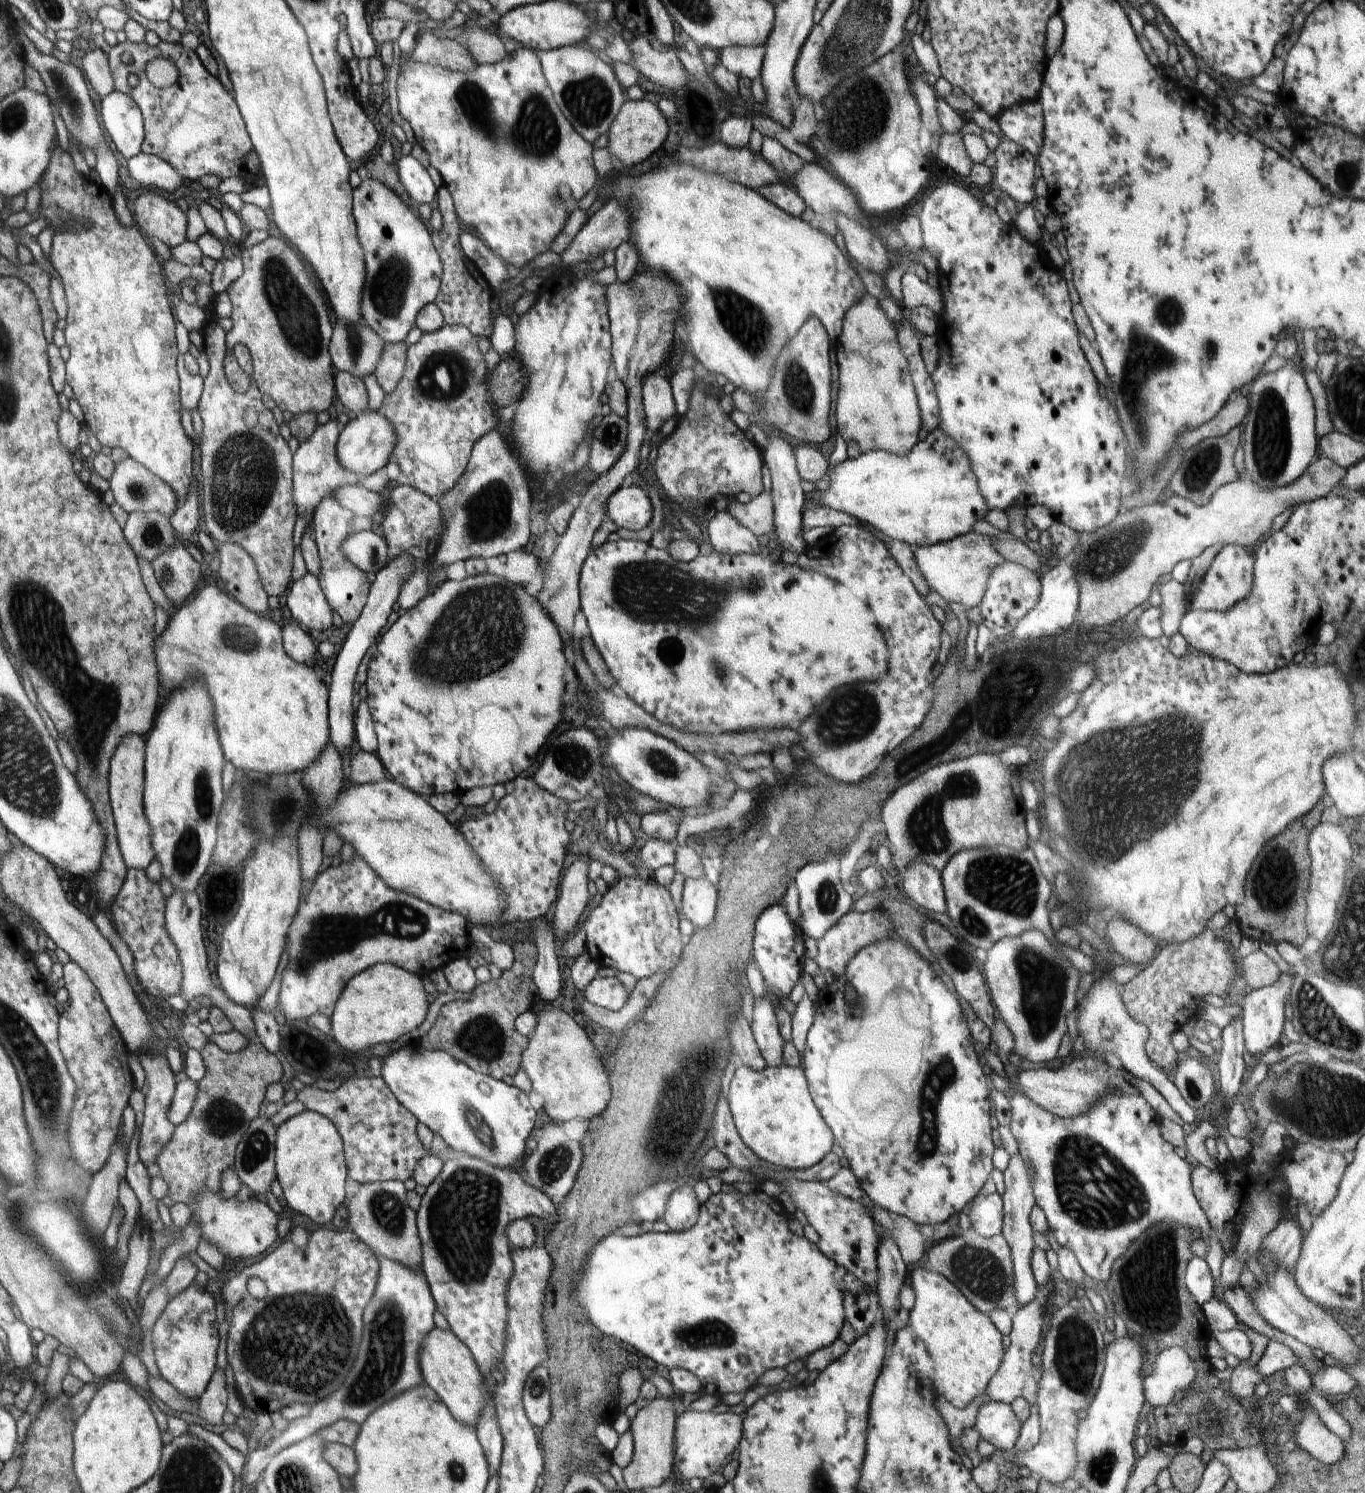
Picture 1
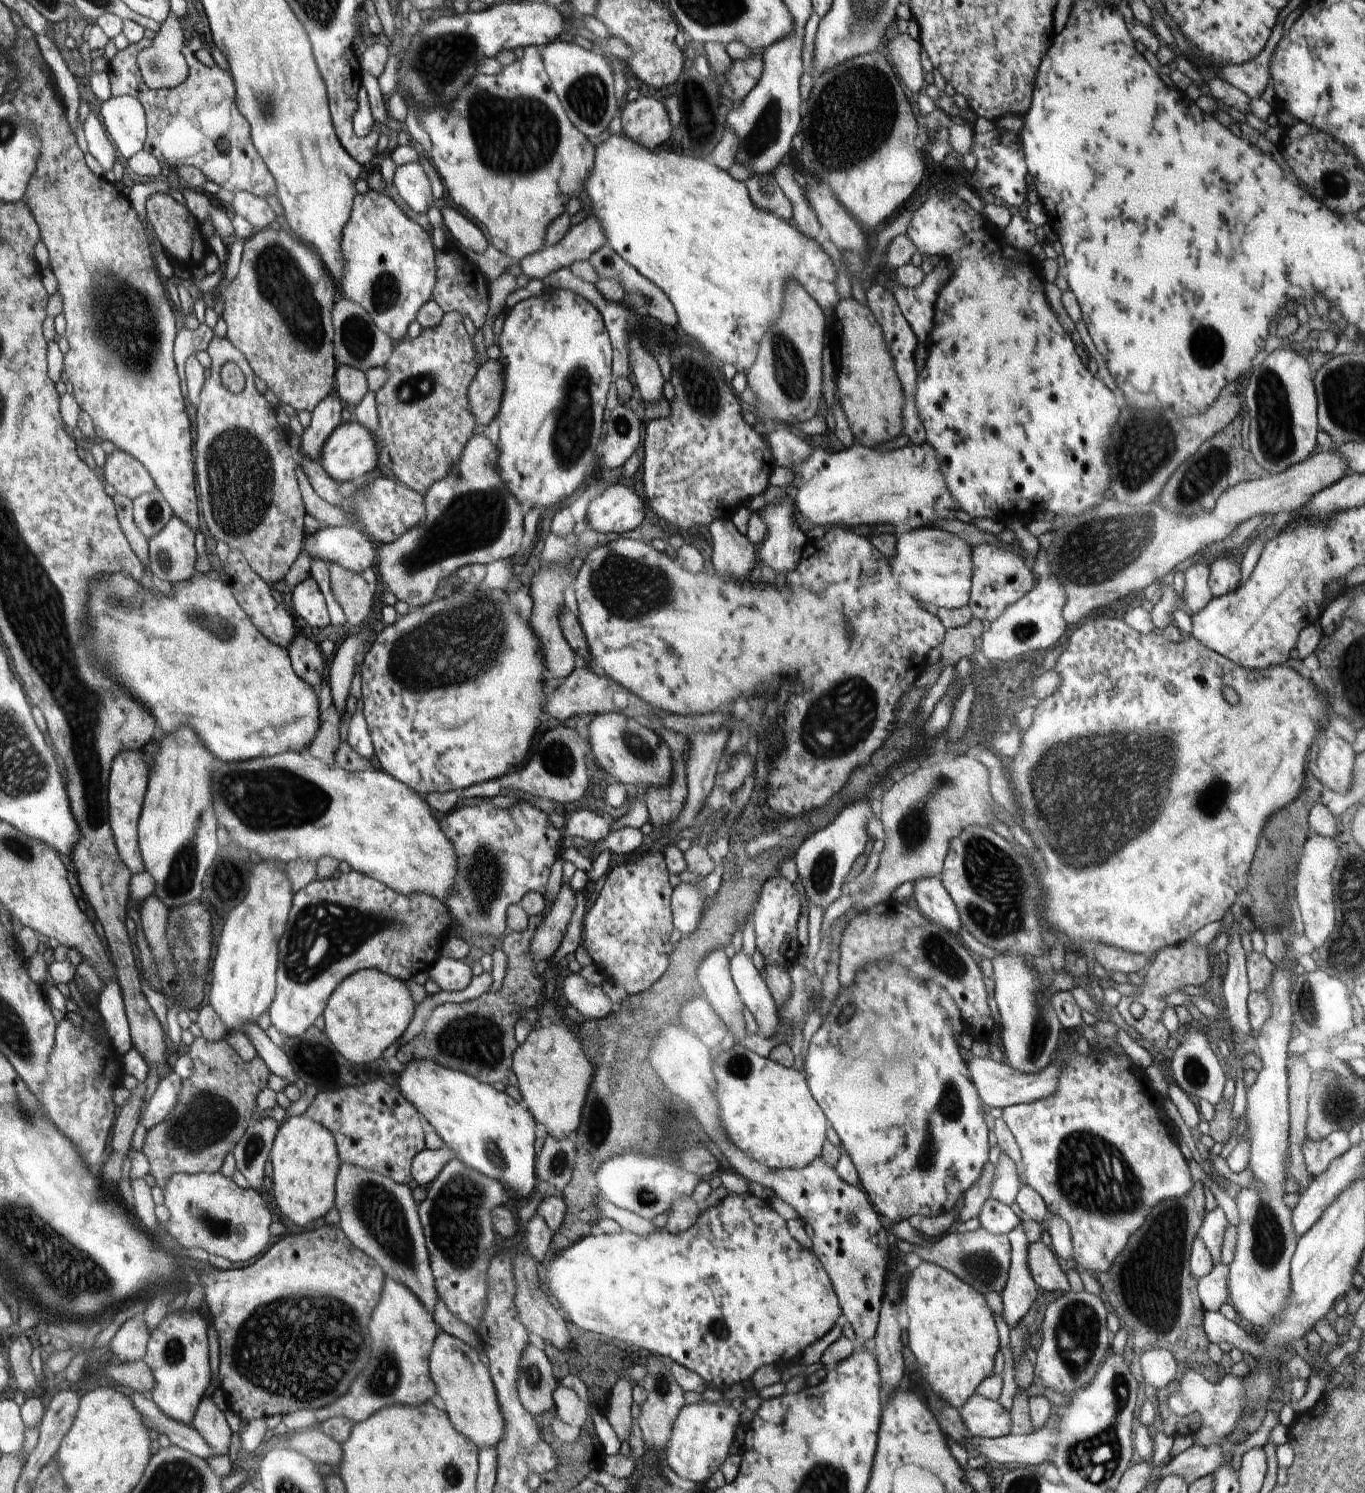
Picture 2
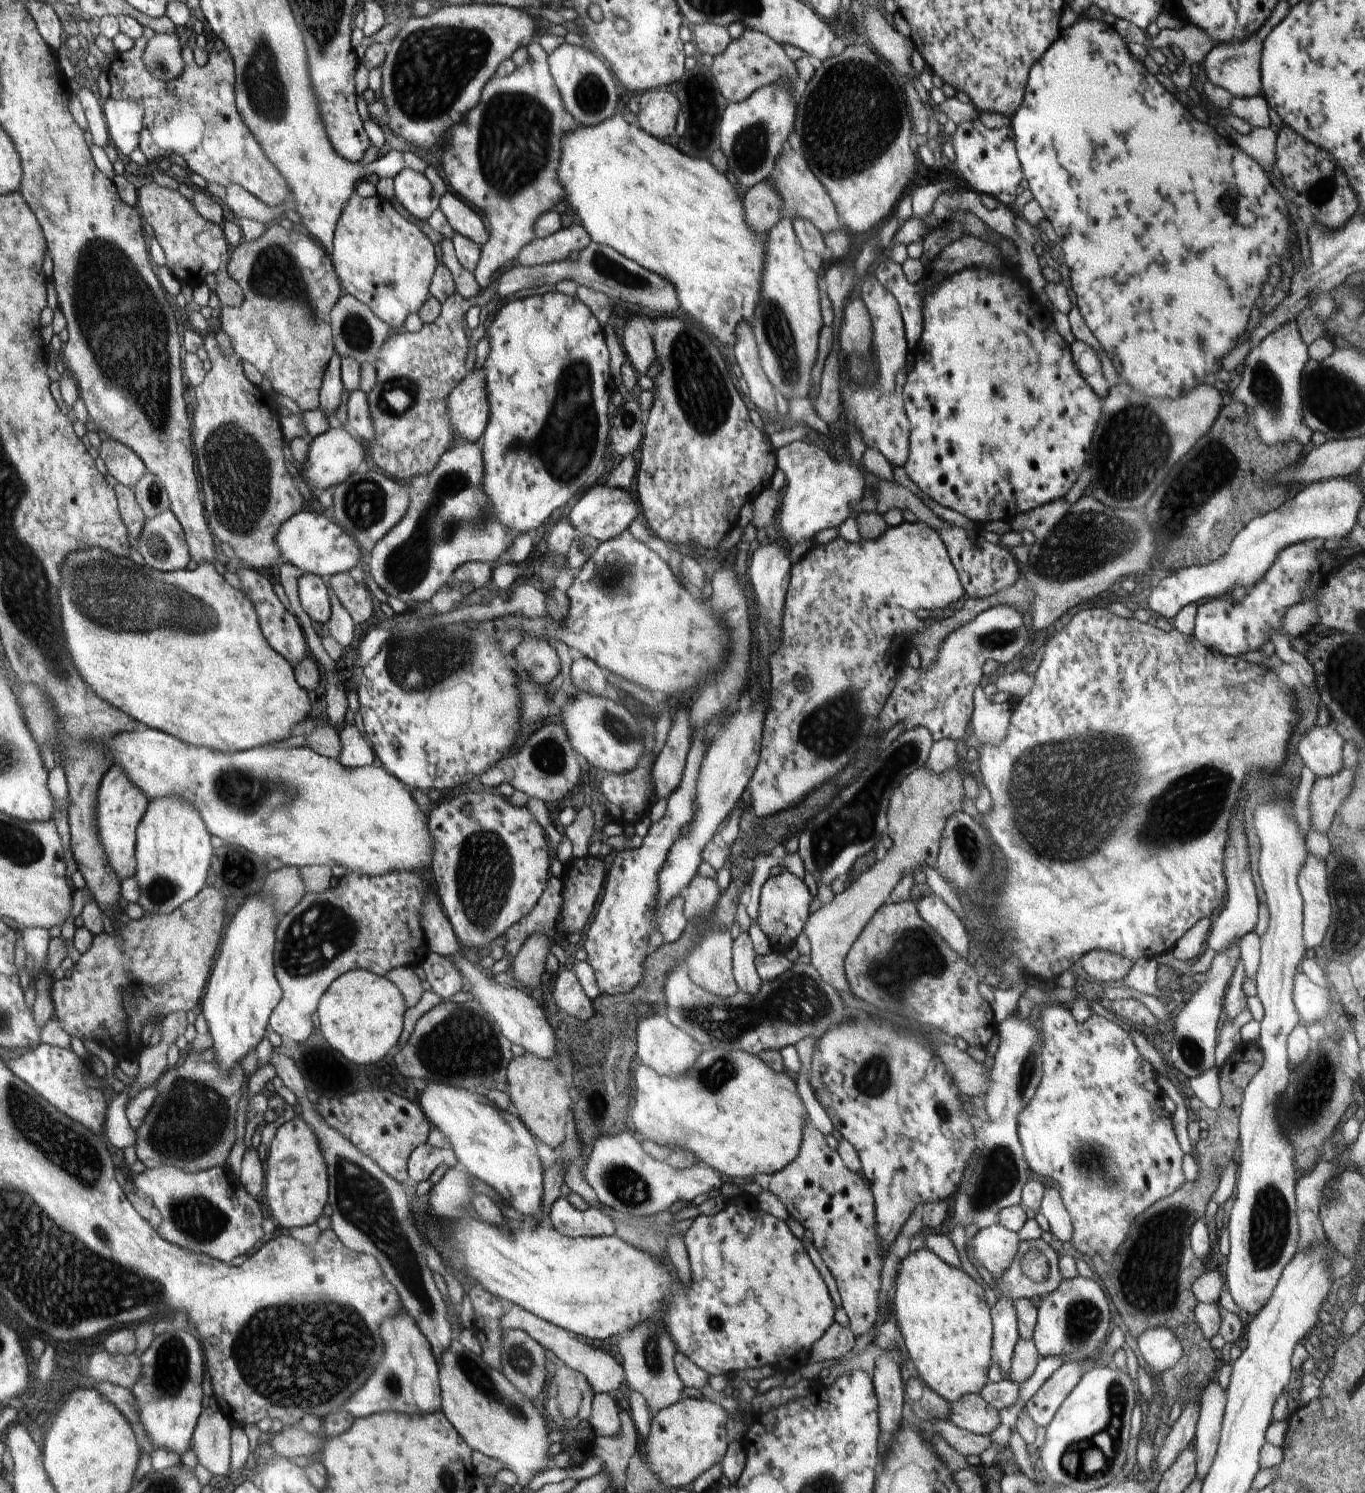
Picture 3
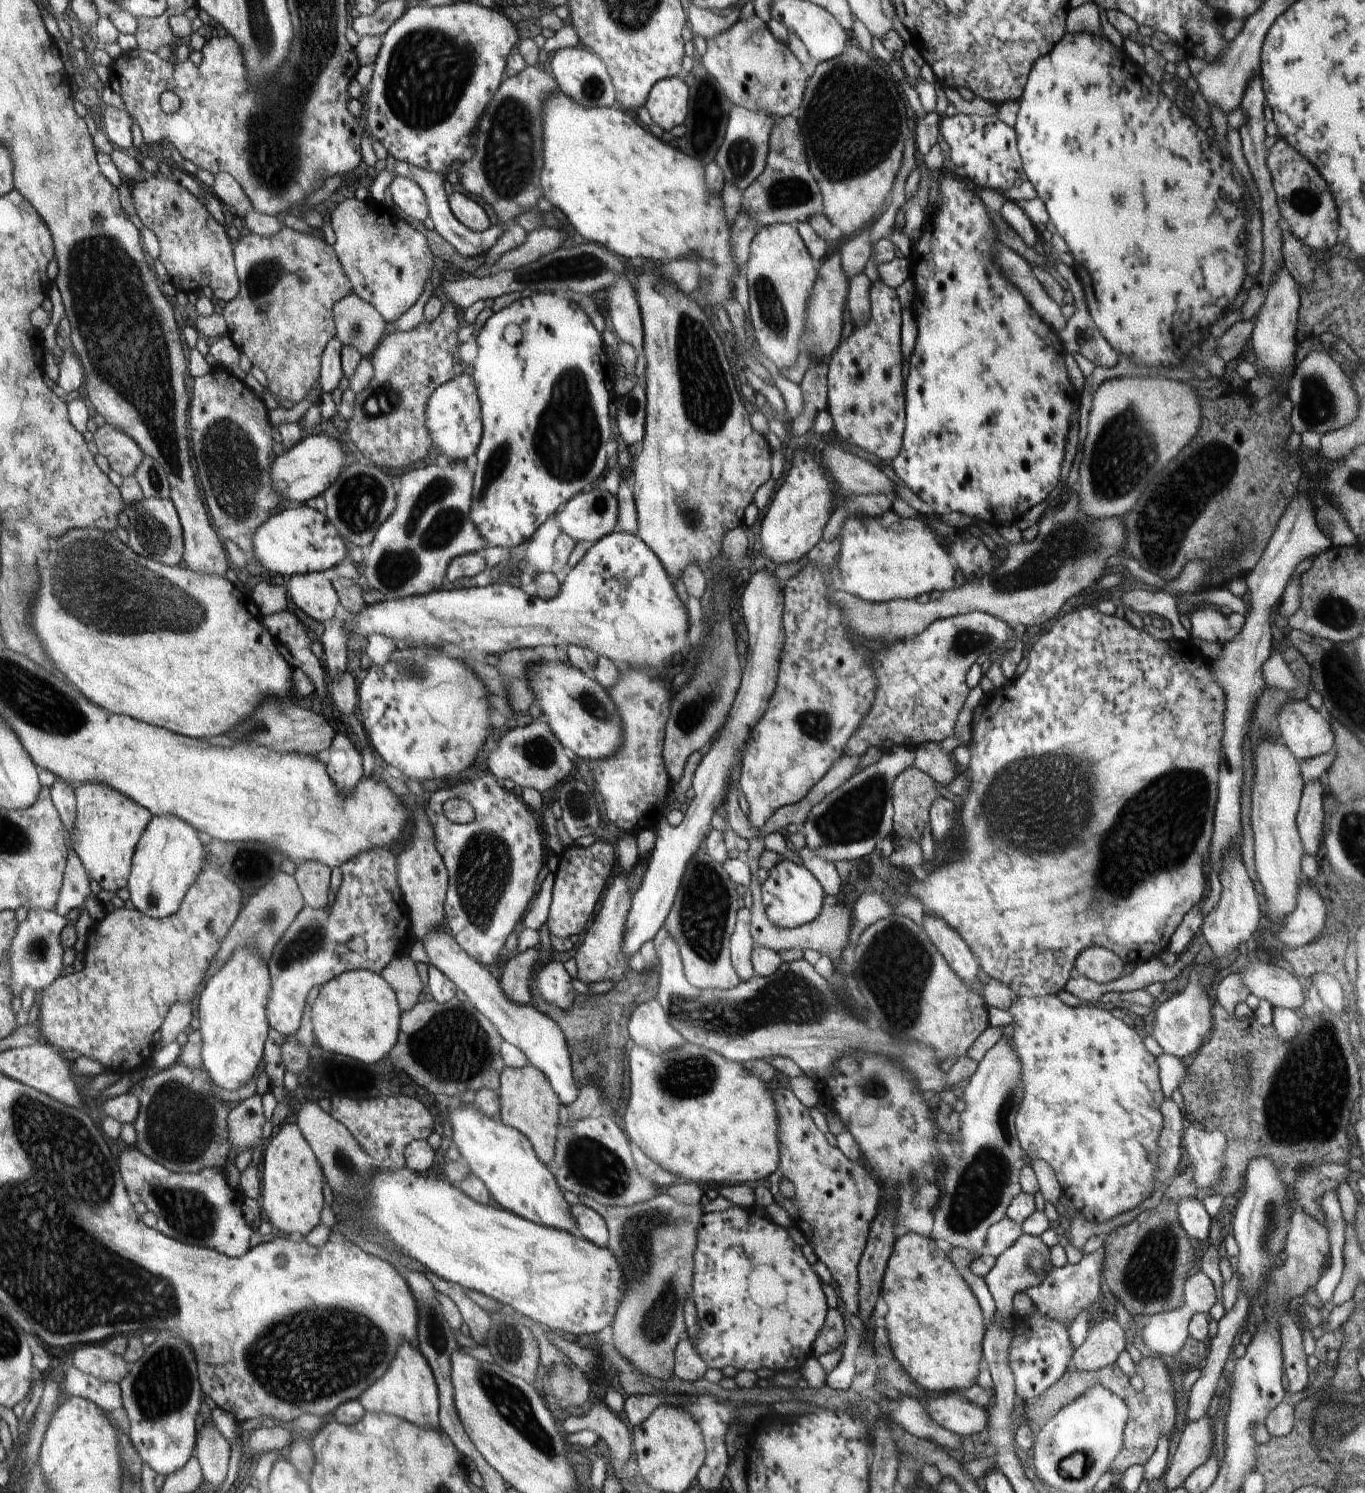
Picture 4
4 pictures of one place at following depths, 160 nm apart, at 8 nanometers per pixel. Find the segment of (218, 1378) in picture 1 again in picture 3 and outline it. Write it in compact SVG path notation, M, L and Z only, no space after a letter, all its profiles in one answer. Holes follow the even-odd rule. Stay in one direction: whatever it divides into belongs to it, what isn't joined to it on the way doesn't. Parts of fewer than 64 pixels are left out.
M210 1407L204 1409L198 1417L195 1426L191 1449L194 1450L198 1462L213 1475L222 1476L231 1471L231 1442L230 1442L231 1421L222 1414L222 1411L214 1412Z

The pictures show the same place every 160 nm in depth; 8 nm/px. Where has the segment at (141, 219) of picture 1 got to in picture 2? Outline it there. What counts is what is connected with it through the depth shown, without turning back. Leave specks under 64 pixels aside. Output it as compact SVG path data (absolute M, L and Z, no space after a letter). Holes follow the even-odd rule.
M154 193L146 200L145 209L147 220L156 231L165 254L174 260L174 263L186 266L190 270L203 263L210 250L199 231L199 222L186 207L180 205L169 193Z

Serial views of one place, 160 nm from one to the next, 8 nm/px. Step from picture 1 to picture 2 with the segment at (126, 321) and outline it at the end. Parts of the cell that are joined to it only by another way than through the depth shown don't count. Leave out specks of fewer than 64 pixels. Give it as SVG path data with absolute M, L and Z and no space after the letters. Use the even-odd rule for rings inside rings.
M26 26L17 30L17 39L15 45L11 48L9 59L11 63L17 68L17 76L24 77L26 80L22 86L16 91L16 96L10 102L15 106L17 113L25 119L28 119L33 126L33 129L39 136L41 142L41 153L37 161L37 167L32 174L32 178L28 181L26 195L26 204L38 225L41 240L46 245L49 252L49 265L54 271L57 280L57 290L64 298L63 315L66 320L65 333L62 336L66 337L69 342L69 351L65 356L63 371L66 372L68 380L72 382L73 395L76 402L79 404L81 410L87 412L93 420L95 428L95 436L98 441L110 440L118 450L124 451L126 454L132 455L144 468L150 473L154 479L155 485L158 490L164 495L168 504L172 507L173 514L180 517L188 526L191 526L195 533L199 531L198 525L198 498L196 497L196 480L195 478L195 460L192 456L192 437L190 437L190 421L186 414L183 397L183 376L178 374L178 367L175 365L175 358L173 355L174 341L177 335L176 318L174 312L168 303L168 296L166 296L166 288L164 278L156 268L156 264L152 259L152 252L150 251L150 243L144 232L145 224L140 221L137 212L132 208L128 199L120 192L108 176L97 176L90 171L84 160L84 153L78 147L76 137L72 133L70 126L66 120L64 104L62 98L58 98L56 94L56 84L54 82L53 74L50 74L50 68L42 58L40 50L36 45L36 39L33 32Z

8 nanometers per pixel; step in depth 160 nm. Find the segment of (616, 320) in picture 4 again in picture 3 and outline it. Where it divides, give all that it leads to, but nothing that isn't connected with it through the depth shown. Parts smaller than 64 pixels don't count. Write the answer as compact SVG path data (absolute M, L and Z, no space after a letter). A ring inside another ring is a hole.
M634 314L626 320L622 332L622 348L638 375L646 375L656 356L645 314Z

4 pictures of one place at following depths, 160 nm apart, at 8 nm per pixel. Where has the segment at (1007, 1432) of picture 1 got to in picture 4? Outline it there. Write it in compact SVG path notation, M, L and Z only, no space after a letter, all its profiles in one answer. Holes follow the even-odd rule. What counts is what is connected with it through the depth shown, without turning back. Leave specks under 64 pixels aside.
M960 1391L929 1398L924 1408L933 1421L961 1437L980 1434L988 1426L987 1410L970 1402Z

